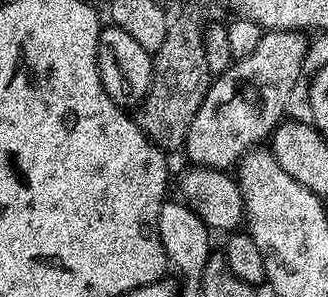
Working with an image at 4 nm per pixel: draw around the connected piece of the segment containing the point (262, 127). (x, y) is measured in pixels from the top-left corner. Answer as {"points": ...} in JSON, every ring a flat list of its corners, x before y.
{"points":[[269,30,261,36,261,44,257,44,257,48,253,48,253,52,249,56,232,61,231,66,212,81,211,87,207,90,205,100,201,104,201,108,197,108,196,115,193,116,192,123,189,124,185,143,185,151,187,150,188,158,186,161,196,166,211,166,215,170,230,171,248,150,258,147,260,143,262,143,259,142,262,138,263,141,270,139,271,134,275,131,275,127,278,126,280,122,284,121,285,114,283,114,283,109,286,108,287,101,290,100,291,93,294,92,295,85,299,82,299,77,304,77,303,61,305,60,308,41,308,35,302,30]]}

